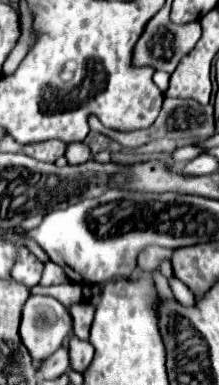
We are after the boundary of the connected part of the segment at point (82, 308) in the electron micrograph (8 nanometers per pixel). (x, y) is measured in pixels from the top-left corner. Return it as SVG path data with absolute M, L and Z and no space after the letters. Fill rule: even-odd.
M90 300L76 304L76 306L70 308L70 314L72 314L72 320L74 320L74 334L80 340L88 340L92 316L94 316L94 304Z

